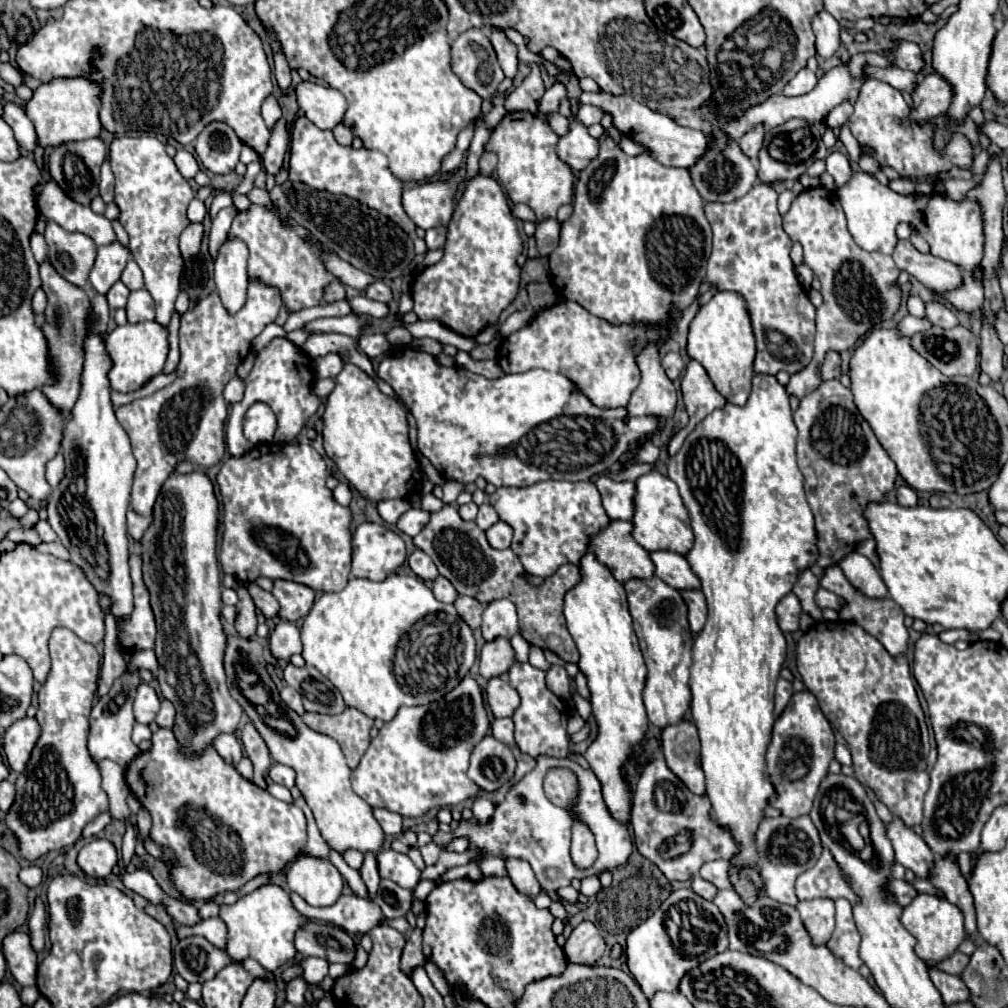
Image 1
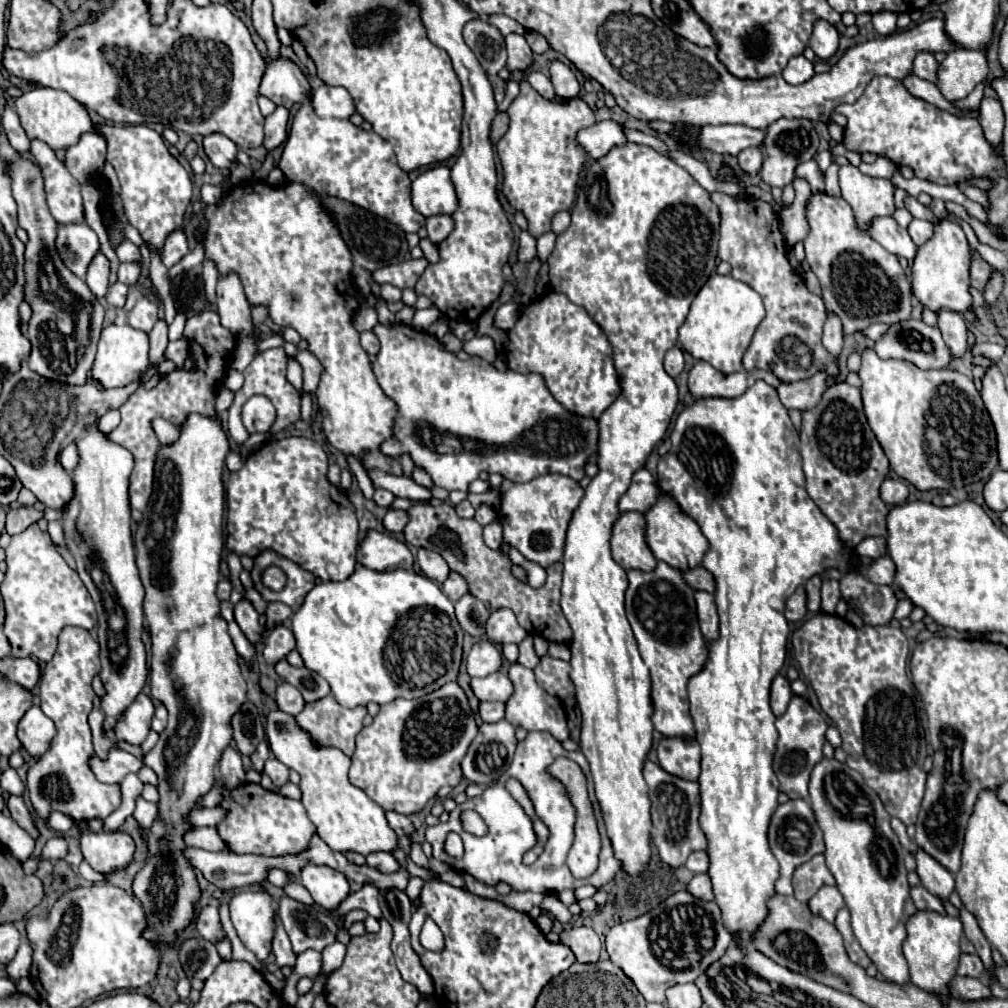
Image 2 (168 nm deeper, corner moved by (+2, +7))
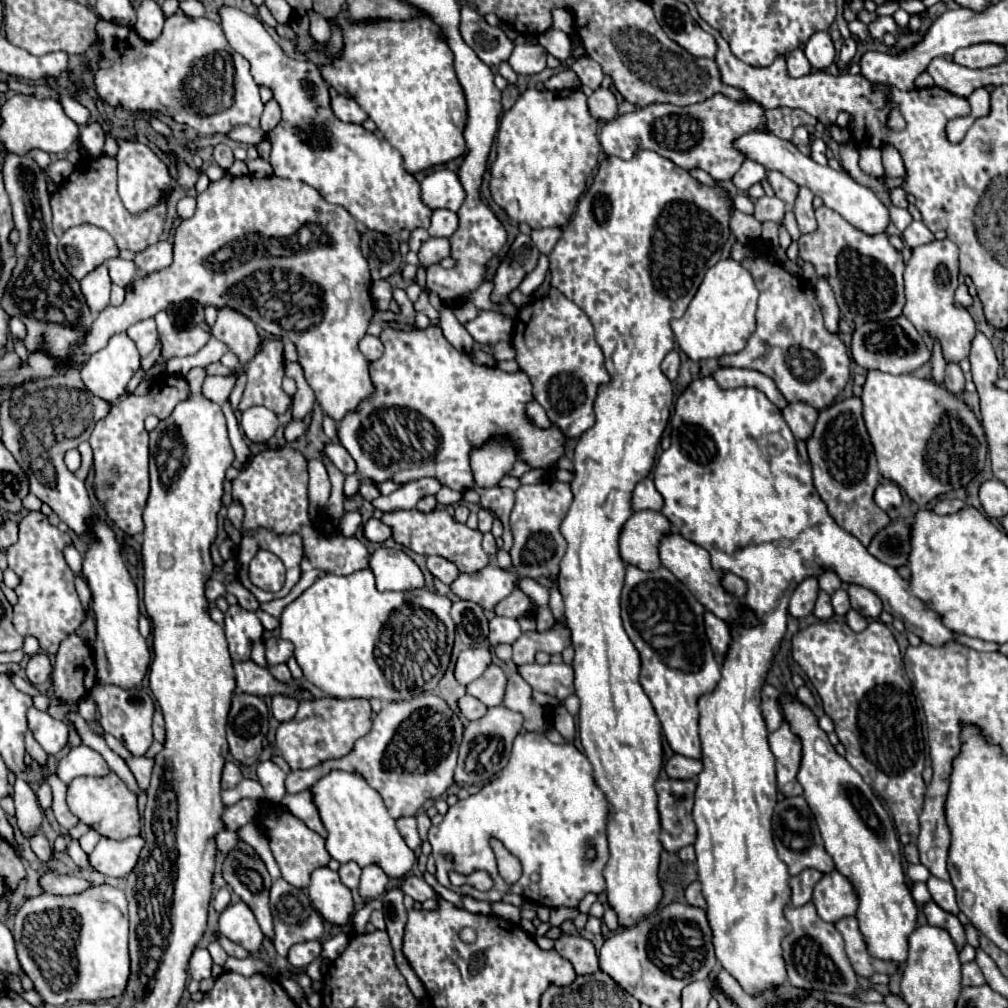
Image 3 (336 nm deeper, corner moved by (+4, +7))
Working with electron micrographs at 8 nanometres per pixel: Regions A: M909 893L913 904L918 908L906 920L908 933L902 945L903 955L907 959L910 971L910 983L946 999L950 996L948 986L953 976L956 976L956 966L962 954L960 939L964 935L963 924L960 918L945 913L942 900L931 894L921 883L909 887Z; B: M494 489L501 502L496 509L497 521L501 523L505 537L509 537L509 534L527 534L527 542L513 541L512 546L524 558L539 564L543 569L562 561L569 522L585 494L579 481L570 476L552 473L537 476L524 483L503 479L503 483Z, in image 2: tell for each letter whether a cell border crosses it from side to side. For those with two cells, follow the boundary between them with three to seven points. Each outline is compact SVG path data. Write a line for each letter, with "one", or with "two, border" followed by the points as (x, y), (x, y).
A: two, border (918, 909), (933, 909), (946, 913)
B: one

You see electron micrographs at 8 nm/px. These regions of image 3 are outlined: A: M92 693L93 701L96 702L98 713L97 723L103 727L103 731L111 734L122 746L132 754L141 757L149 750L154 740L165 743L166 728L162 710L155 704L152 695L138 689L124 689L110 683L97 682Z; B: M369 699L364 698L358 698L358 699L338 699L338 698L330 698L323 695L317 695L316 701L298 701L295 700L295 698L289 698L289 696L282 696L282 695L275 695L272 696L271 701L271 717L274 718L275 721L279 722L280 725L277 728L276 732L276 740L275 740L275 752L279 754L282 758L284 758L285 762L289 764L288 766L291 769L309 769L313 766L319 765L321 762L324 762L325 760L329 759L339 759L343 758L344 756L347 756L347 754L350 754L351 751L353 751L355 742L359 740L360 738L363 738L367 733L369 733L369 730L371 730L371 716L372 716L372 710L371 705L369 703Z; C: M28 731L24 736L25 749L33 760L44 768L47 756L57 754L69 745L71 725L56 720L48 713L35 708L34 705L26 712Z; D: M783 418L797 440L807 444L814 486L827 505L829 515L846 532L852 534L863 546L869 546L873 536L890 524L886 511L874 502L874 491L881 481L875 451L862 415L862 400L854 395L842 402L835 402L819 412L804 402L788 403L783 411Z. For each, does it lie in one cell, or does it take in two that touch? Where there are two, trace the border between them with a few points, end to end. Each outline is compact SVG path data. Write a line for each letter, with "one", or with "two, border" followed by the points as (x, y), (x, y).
A: two, border (157, 706), (151, 718), (151, 733), (154, 739)
B: two, border (300, 701), (294, 716), (289, 721), (280, 723)
C: two, border (28, 731), (37, 743), (47, 755)
D: two, border (819, 412), (812, 433), (806, 441)

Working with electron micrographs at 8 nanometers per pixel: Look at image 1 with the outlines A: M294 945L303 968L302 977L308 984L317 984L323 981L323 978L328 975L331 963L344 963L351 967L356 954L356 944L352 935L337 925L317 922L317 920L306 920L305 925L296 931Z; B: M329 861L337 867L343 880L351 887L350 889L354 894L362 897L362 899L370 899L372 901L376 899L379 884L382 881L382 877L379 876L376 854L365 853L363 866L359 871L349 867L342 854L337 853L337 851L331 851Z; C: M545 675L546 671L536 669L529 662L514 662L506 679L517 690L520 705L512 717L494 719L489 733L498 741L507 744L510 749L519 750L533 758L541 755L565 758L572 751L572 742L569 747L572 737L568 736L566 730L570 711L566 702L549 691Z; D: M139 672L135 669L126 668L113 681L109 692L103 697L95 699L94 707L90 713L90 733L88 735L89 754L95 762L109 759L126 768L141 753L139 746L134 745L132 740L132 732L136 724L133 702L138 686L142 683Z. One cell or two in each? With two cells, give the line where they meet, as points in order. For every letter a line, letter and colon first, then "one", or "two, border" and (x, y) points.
A: two, border (300, 959), (304, 956), (314, 955), (324, 958), (330, 963)
B: two, border (359, 871), (358, 873), (367, 889), (369, 898)
C: two, border (512, 717), (513, 740), (517, 749)
D: one

